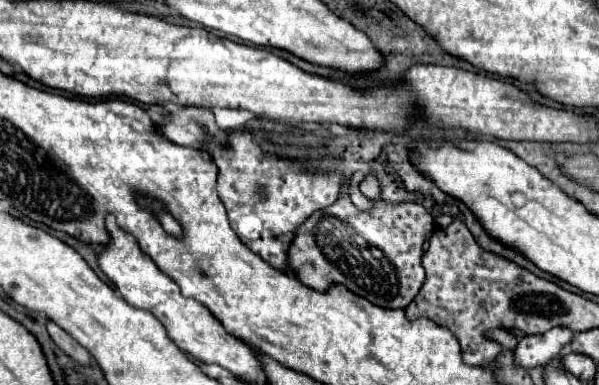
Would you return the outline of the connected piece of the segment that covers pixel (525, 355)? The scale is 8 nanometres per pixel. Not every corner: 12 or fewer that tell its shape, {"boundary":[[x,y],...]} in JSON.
{"boundary":[[555,326],[523,336],[515,348],[517,368],[547,366],[575,338]]}

